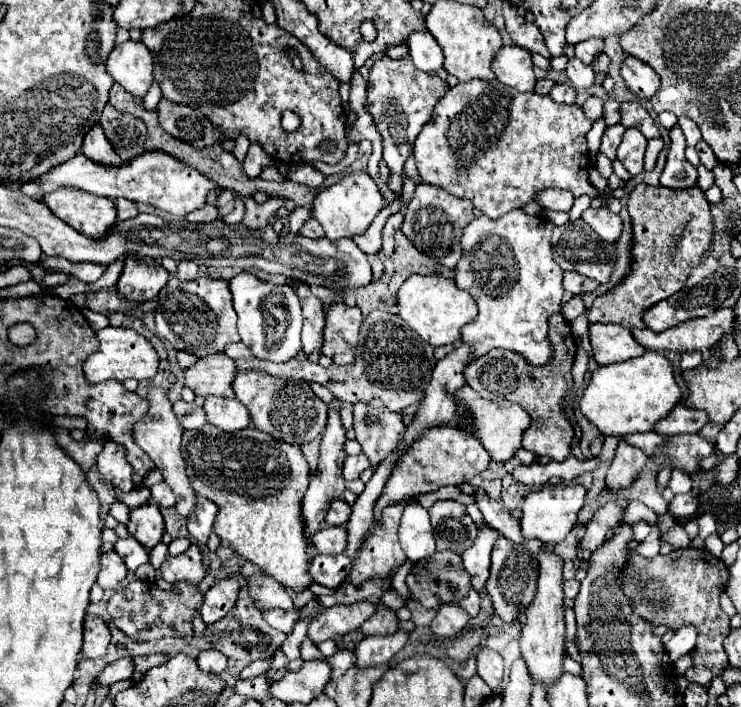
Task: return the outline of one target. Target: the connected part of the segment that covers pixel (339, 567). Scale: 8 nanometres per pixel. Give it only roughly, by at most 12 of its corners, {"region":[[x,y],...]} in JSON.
{"region":[[317,554],[309,574],[333,590],[343,584],[353,560]]}

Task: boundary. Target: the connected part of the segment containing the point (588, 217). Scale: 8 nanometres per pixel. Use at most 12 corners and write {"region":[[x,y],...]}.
{"region":[[605,206],[587,208],[581,220],[589,224],[603,242],[621,236],[621,218]]}

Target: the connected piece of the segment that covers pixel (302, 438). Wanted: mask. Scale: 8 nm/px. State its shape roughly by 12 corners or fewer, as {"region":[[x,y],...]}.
{"region":[[237,372],[235,398],[255,428],[299,446],[325,428],[305,380]]}

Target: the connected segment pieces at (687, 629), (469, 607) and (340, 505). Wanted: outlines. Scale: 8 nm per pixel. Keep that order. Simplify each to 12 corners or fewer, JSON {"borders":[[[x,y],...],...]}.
{"borders":[[[687,624],[675,630],[665,652],[675,662],[693,650],[697,628]],[[475,590],[461,600],[459,606],[471,616],[479,614],[479,594]],[[343,498],[329,506],[325,522],[329,526],[345,526],[351,506]]]}

